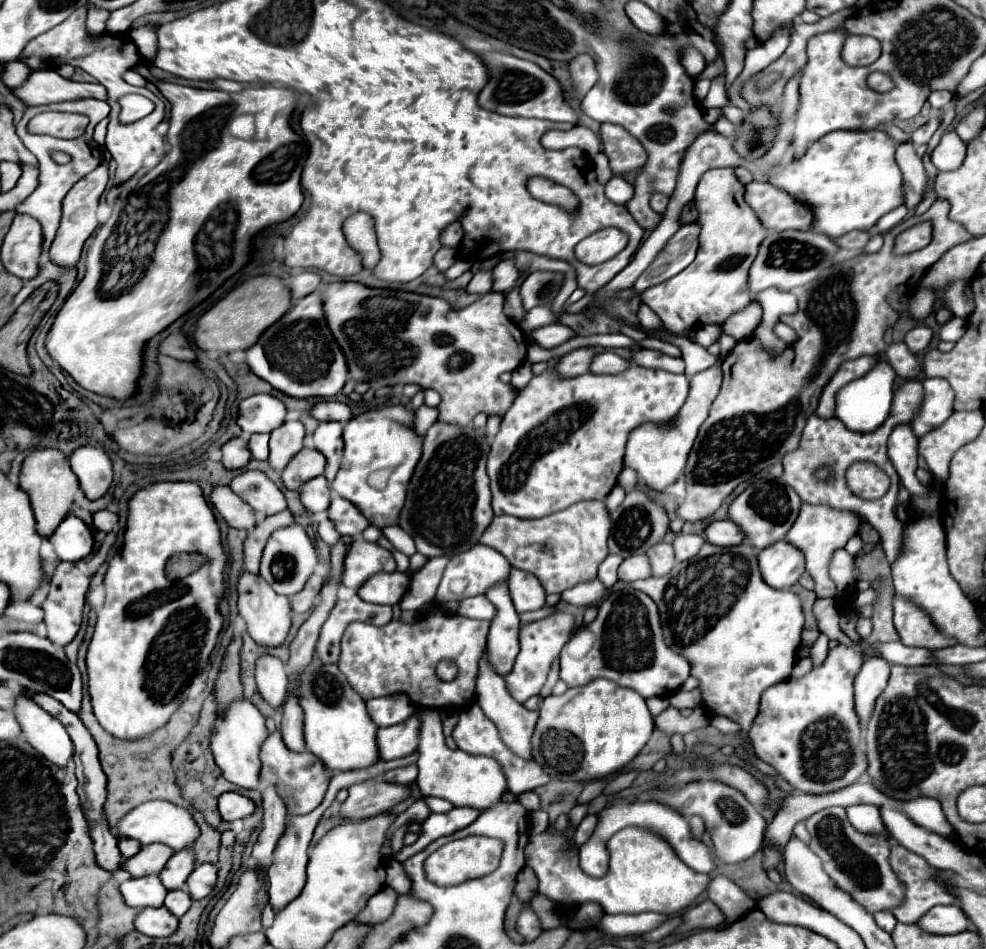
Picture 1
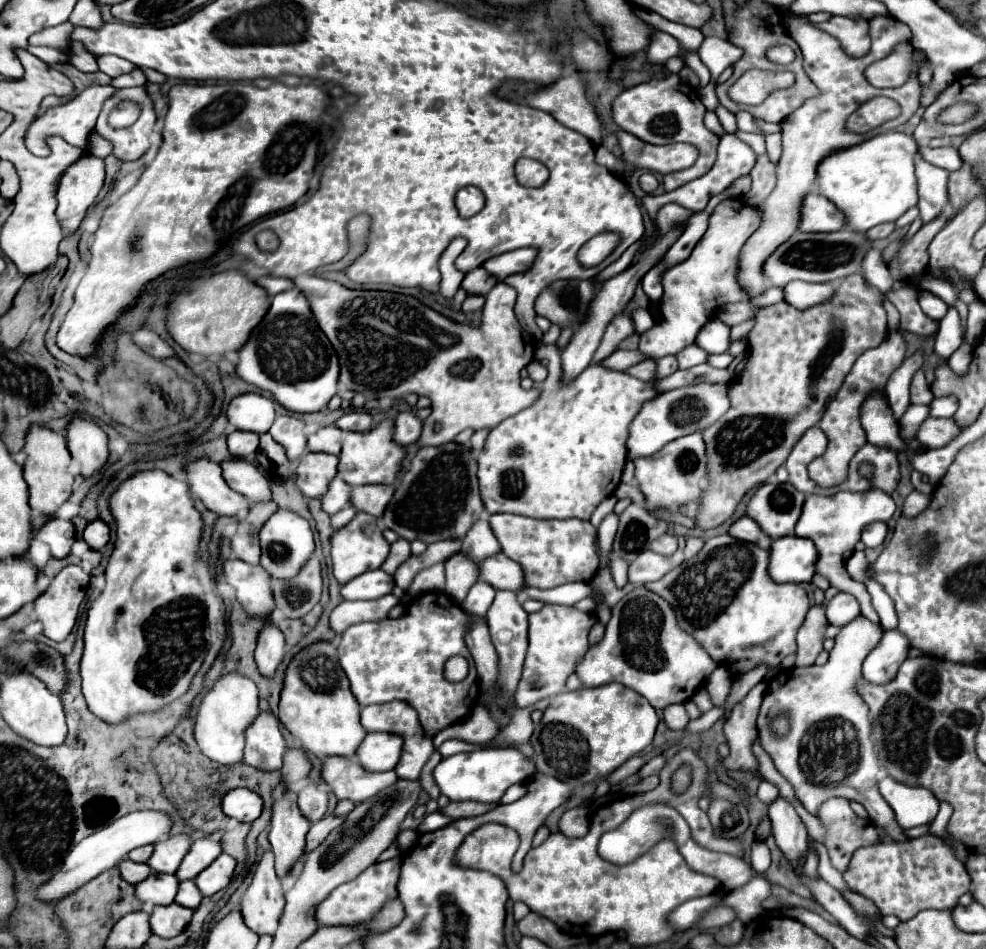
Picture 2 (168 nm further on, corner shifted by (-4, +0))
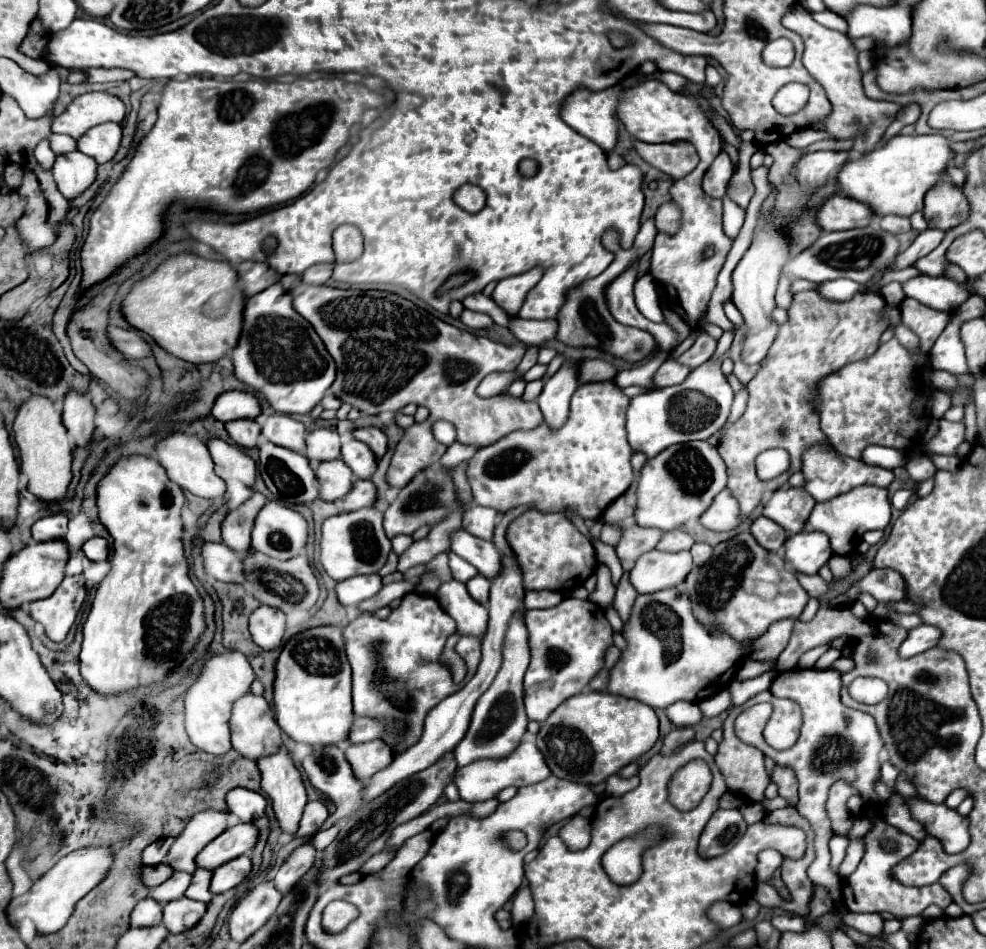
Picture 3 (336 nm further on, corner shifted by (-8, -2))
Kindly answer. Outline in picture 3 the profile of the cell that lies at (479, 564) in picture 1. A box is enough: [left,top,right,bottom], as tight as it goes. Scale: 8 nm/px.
[462,505,498,541]

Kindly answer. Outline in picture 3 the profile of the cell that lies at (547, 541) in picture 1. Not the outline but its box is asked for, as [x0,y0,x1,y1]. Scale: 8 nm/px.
[506,509,598,591]

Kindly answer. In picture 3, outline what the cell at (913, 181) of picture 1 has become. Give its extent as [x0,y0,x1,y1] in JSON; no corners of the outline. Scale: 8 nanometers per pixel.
[922,179,968,231]

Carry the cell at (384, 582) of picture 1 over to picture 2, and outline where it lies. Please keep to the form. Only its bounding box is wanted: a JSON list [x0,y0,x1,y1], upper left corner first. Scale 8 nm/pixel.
[340,569,394,601]

